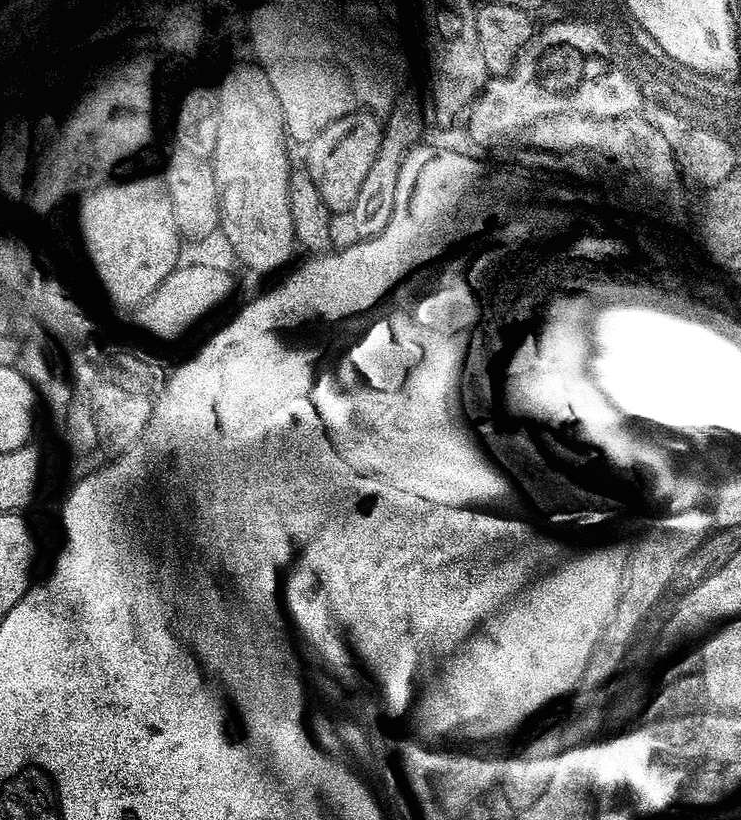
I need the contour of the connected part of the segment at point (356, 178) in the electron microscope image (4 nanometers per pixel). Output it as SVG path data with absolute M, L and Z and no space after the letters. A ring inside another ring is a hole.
M365 110L352 112L346 118L338 118L338 122L326 126L326 130L322 130L322 134L318 134L318 138L314 138L314 142L307 145L308 157L305 158L303 167L310 174L314 187L318 189L318 194L322 194L322 202L326 202L326 206L333 214L347 213L354 206L354 202L358 202L362 182L366 182L366 176L370 174L378 158L378 150L383 141L384 124L381 117Z

